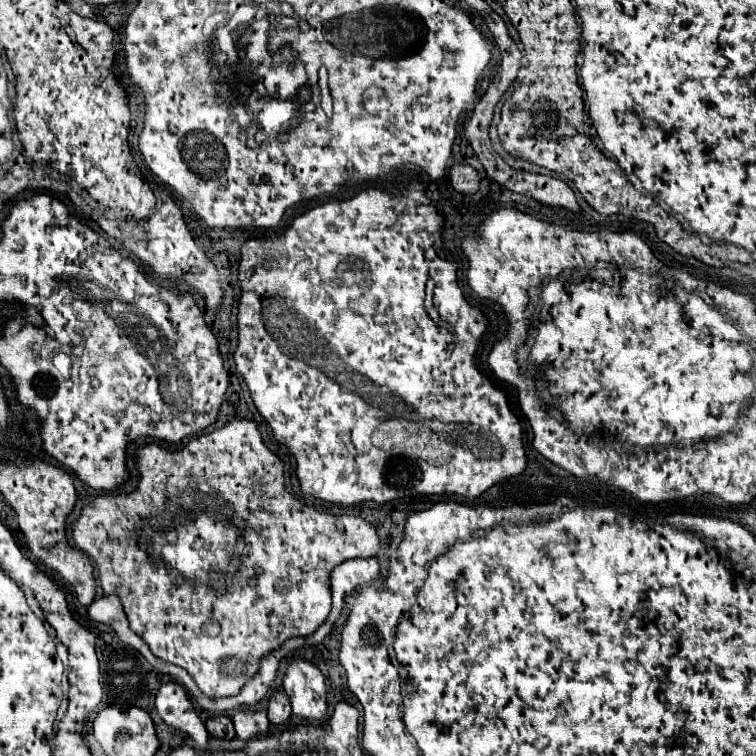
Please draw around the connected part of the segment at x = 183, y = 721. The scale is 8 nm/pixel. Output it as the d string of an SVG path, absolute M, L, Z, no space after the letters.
M168 681L160 685L156 693L156 711L166 725L186 731L196 741L198 747L206 749L208 731L200 717L196 715L188 691L180 683Z

